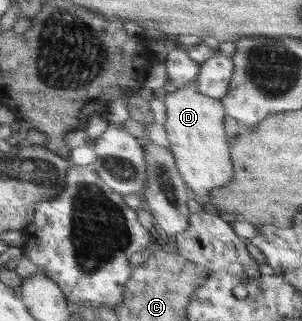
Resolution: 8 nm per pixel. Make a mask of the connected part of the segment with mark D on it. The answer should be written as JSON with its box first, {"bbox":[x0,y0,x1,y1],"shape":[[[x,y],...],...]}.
{"bbox":[163,81,234,204],"shape":[[[194,81],[184,88],[167,93],[163,102],[166,106],[164,128],[178,172],[190,189],[191,196],[203,204],[210,202],[210,190],[226,186],[234,178],[230,142],[226,142],[228,136],[224,131],[224,106],[220,99],[200,94]]]}

